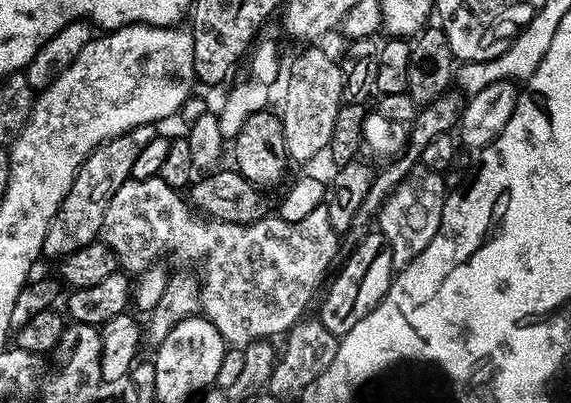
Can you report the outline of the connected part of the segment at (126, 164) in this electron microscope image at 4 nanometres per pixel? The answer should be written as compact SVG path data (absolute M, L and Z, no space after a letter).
M143 125L126 131L121 137L115 137L104 145L99 145L82 163L66 199L62 199L62 207L58 215L50 223L44 240L43 256L63 259L74 251L86 247L97 240L102 227L102 219L106 215L106 207L110 199L132 177L132 168L138 159L142 147L158 136L156 125Z

